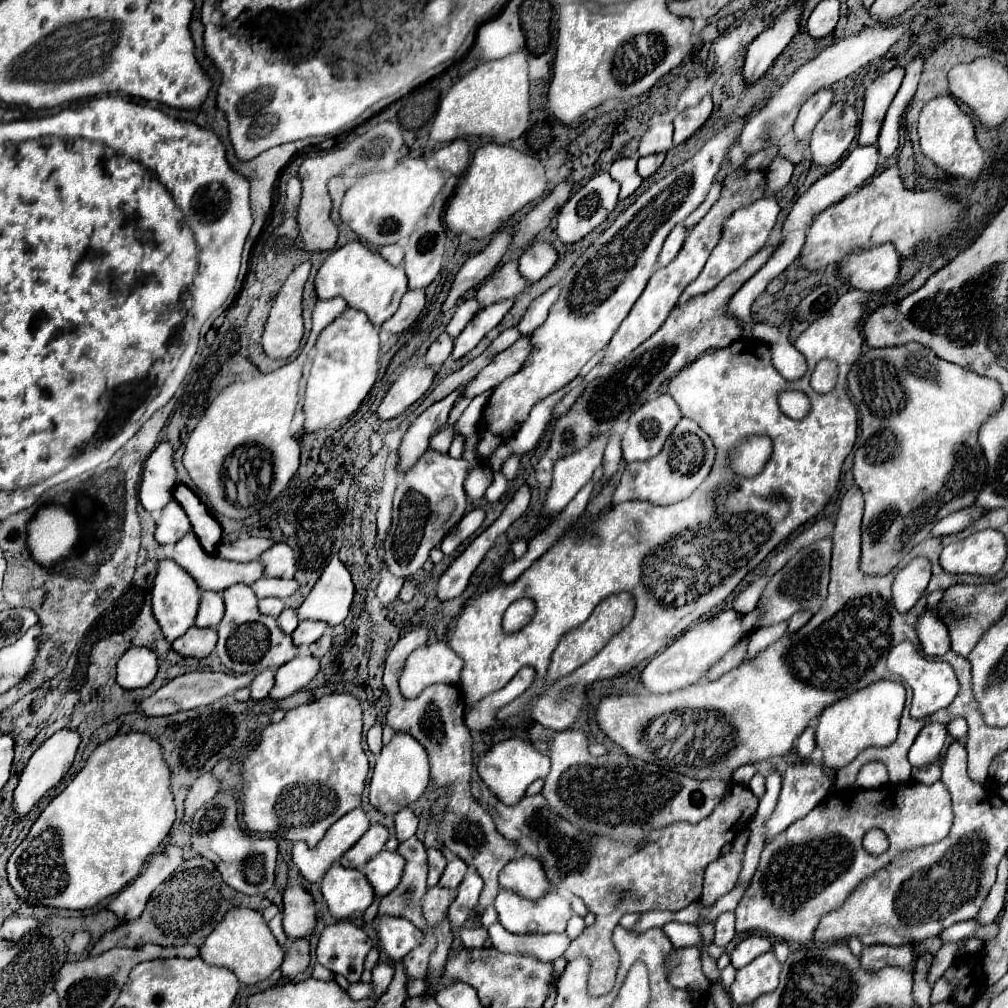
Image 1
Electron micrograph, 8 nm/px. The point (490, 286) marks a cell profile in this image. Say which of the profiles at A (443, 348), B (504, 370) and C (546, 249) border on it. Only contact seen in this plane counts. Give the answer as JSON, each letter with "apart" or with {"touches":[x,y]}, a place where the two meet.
{"A":"apart","B":"apart","C":{"touches":[520,272]}}

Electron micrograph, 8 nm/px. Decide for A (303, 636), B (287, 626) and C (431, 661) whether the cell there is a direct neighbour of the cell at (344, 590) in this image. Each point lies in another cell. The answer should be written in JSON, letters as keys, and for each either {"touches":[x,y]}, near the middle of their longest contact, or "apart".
{"A":{"touches":[316,620]},"B":{"touches":[297,615]},"C":"apart"}

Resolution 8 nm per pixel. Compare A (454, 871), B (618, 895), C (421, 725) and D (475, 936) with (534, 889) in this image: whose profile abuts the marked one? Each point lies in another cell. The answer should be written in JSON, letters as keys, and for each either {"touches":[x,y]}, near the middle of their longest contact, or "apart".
{"A":"apart","B":{"touches":[538,861]},"C":{"touches":[501,869]},"D":"apart"}

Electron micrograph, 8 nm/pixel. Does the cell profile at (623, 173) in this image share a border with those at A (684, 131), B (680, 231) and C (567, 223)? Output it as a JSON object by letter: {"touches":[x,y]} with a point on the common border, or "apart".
{"A":"apart","B":"apart","C":{"touches":[618,183]}}

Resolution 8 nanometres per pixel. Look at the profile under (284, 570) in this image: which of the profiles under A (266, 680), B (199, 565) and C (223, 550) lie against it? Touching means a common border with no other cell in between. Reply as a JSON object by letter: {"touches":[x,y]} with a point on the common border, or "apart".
{"A":"apart","B":{"touches":[261,568]},"C":{"touches":[264,550]}}

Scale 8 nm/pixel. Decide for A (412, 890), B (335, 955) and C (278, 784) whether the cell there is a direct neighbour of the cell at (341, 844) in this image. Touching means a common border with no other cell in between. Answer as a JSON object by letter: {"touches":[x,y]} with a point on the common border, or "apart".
{"A":"apart","B":"apart","C":{"touches":[326,830]}}

